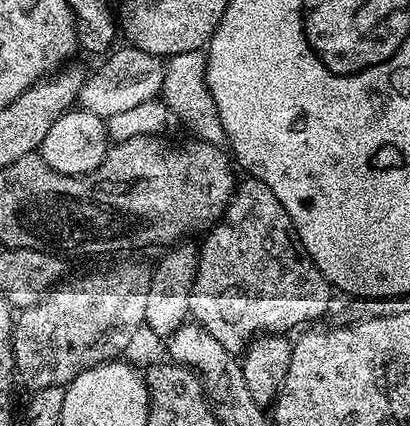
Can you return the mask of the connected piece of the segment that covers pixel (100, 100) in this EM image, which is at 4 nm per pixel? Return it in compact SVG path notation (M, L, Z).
M125 45L124 50L118 49L113 49L103 59L105 62L88 79L80 82L80 91L76 97L79 109L105 120L118 112L129 111L138 104L155 99L164 83L165 63L161 59L129 45Z

